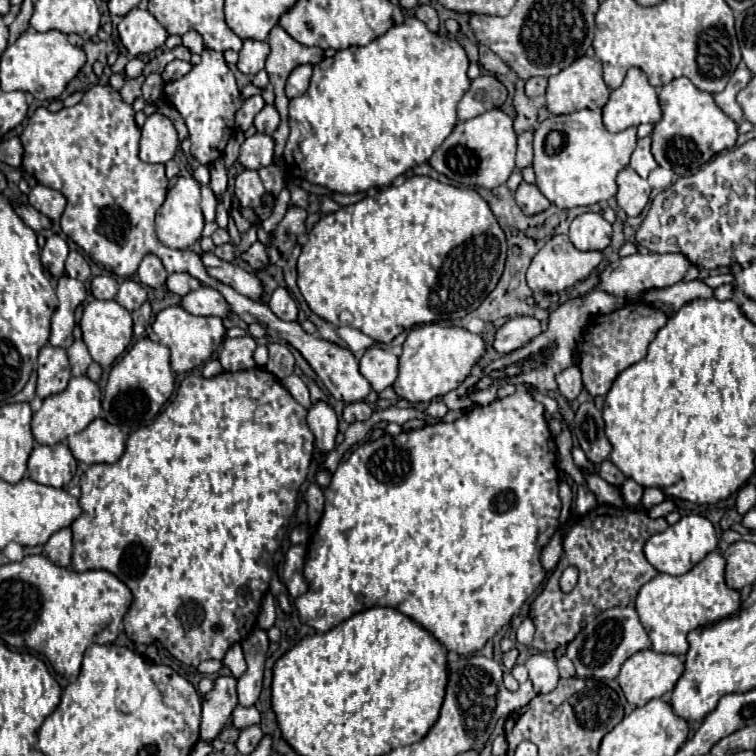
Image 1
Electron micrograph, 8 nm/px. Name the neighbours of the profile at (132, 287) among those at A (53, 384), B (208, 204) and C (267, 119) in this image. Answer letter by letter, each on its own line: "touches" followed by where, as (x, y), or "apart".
A: apart
B: apart
C: apart

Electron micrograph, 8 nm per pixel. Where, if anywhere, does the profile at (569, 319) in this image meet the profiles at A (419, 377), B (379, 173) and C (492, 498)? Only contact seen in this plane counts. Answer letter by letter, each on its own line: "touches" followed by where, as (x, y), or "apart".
A: touches (457, 386)
B: apart
C: touches (485, 405)

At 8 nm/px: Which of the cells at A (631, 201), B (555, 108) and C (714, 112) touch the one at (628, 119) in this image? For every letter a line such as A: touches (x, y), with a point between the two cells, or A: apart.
A: apart
B: touches (607, 100)
C: touches (660, 106)

